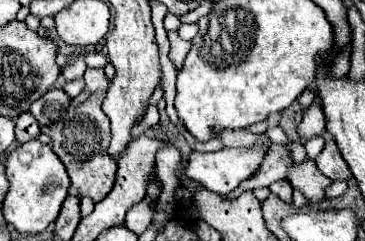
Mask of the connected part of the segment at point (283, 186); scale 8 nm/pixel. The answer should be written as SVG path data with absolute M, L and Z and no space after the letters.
M278 180L278 182L274 182L274 184L270 186L270 190L272 190L274 194L278 194L284 202L290 202L290 200L292 200L292 186L290 186L288 180Z

